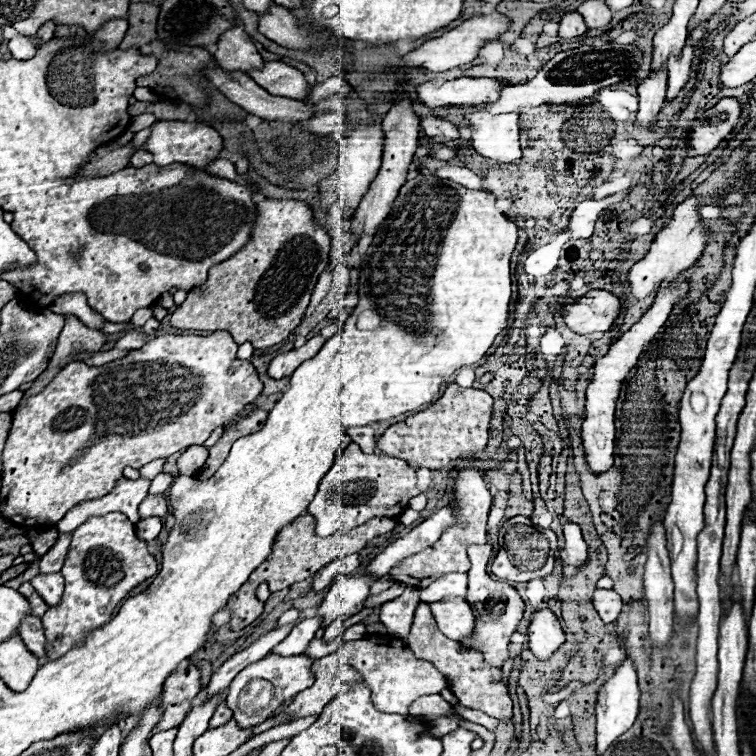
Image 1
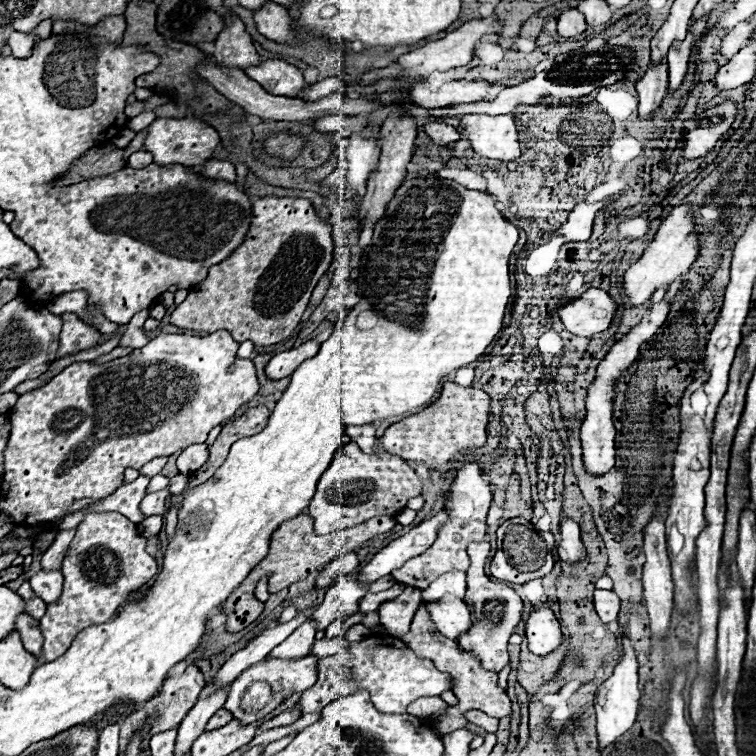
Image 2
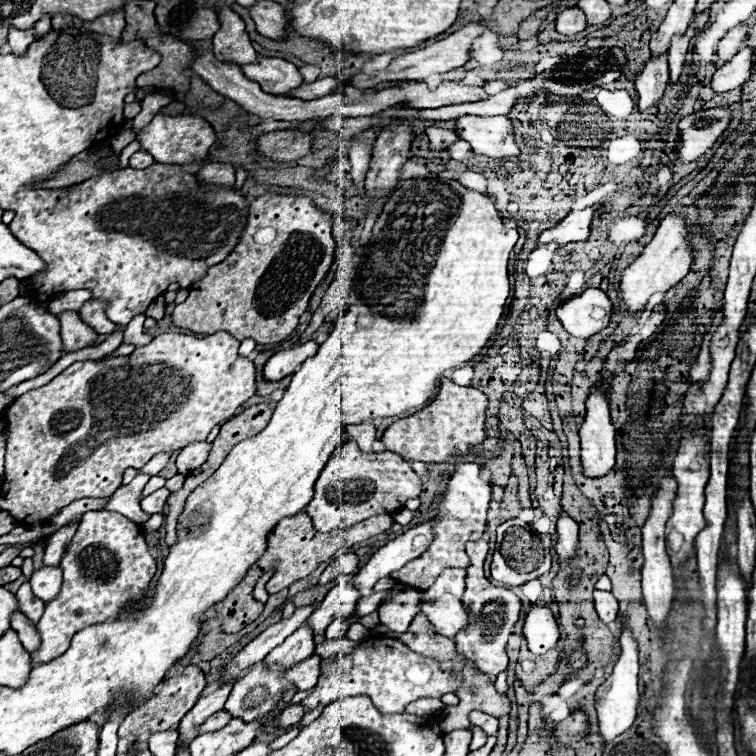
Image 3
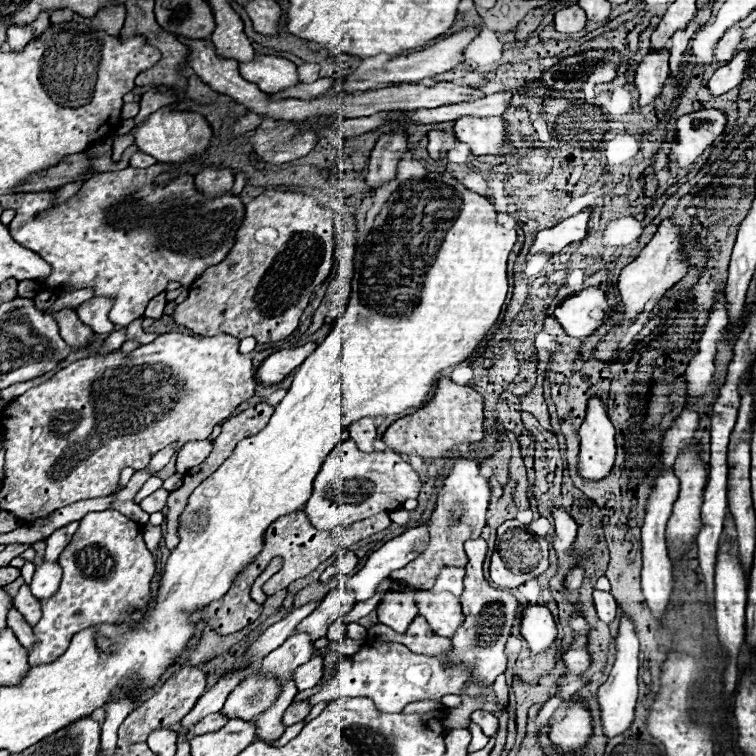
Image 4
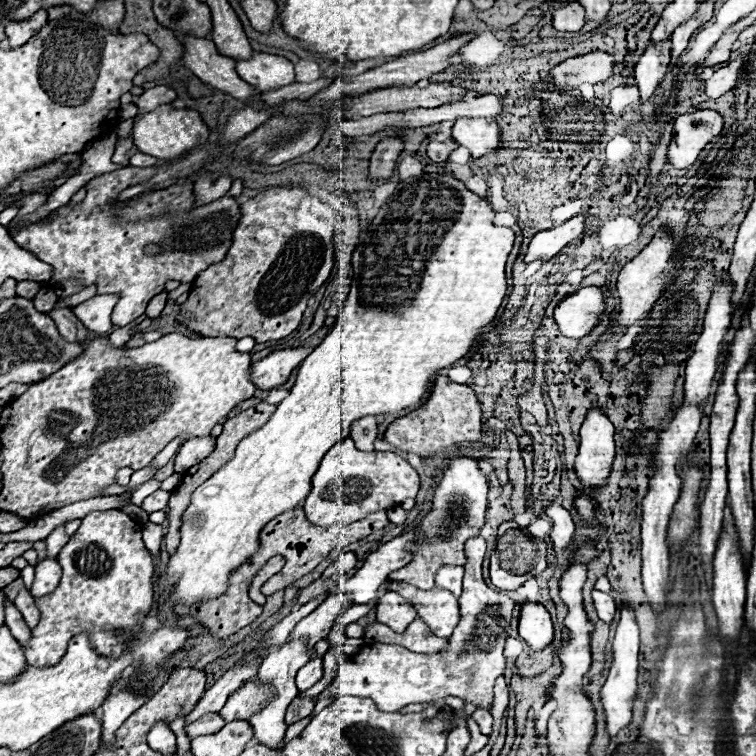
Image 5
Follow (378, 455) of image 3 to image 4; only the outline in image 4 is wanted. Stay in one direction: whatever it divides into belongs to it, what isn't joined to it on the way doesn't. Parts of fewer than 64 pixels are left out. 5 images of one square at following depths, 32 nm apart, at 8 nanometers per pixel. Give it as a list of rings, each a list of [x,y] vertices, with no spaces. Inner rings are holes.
[[[352,440],[340,442],[322,464],[310,502],[304,506],[310,522],[318,530],[332,530],[336,526],[350,526],[378,512],[394,512],[402,508],[408,498],[418,498],[420,478],[408,462],[396,452],[360,452]]]

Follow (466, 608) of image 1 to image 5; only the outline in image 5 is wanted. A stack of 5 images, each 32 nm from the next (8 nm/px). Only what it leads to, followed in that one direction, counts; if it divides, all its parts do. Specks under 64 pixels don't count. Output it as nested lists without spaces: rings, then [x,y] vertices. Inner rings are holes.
[[[390,582],[388,590],[400,592],[416,608],[418,616],[430,626],[440,638],[450,638],[456,624],[460,622],[458,598],[446,590],[418,590],[404,582]]]

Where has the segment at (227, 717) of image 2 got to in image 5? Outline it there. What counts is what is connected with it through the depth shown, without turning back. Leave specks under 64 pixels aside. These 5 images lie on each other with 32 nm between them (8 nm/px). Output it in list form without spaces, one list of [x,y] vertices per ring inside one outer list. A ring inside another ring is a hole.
[[[206,714],[200,720],[196,720],[196,722],[192,722],[192,724],[186,726],[186,736],[192,740],[192,738],[202,736],[202,734],[214,734],[224,724],[226,724],[226,720],[220,714]]]

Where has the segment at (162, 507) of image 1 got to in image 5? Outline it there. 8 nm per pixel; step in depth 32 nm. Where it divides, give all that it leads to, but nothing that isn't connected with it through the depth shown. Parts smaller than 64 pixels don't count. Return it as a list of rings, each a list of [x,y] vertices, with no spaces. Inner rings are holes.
[[[156,490],[154,494],[150,494],[148,498],[144,498],[142,502],[142,508],[150,514],[150,512],[158,512],[158,510],[164,510],[168,506],[168,498],[170,498],[170,492],[166,490]]]

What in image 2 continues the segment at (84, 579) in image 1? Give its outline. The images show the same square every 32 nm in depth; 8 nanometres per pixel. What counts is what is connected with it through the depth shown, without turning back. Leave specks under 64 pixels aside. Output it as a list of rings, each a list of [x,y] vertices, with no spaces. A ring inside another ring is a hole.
[[[118,512],[88,514],[76,528],[76,536],[62,564],[62,596],[58,602],[48,604],[48,610],[40,620],[44,646],[42,654],[36,658],[52,662],[54,658],[66,654],[82,630],[114,620],[118,608],[124,606],[130,600],[130,594],[146,584],[156,574],[156,570],[158,564],[154,556],[146,552],[146,540],[138,536],[136,524]]]

